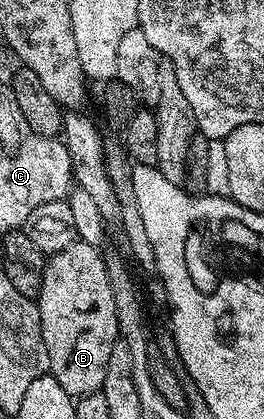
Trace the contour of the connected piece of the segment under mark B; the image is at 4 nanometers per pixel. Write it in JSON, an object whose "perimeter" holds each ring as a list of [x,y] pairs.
{"perimeter":[[[77,241],[49,255],[36,299],[40,312],[40,332],[48,348],[49,373],[53,374],[60,388],[64,388],[64,392],[68,392],[75,400],[101,391],[104,372],[108,372],[108,356],[112,356],[112,348],[120,341],[116,324],[116,298],[112,296],[112,284],[108,280],[106,258],[102,252],[99,247]]]}

